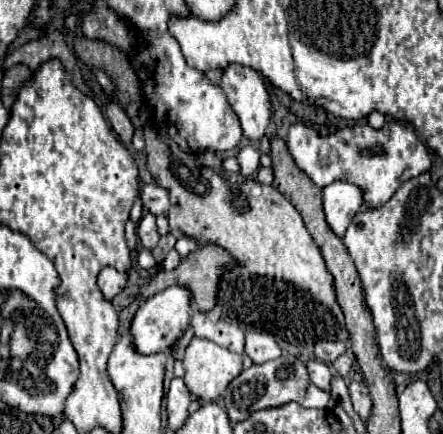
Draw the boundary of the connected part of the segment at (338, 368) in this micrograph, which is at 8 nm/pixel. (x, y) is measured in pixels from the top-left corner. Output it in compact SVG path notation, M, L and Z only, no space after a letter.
M342 354L336 362L332 362L332 370L334 370L334 374L340 374L342 378L348 376L350 368L352 368L352 358L350 358L348 354Z

